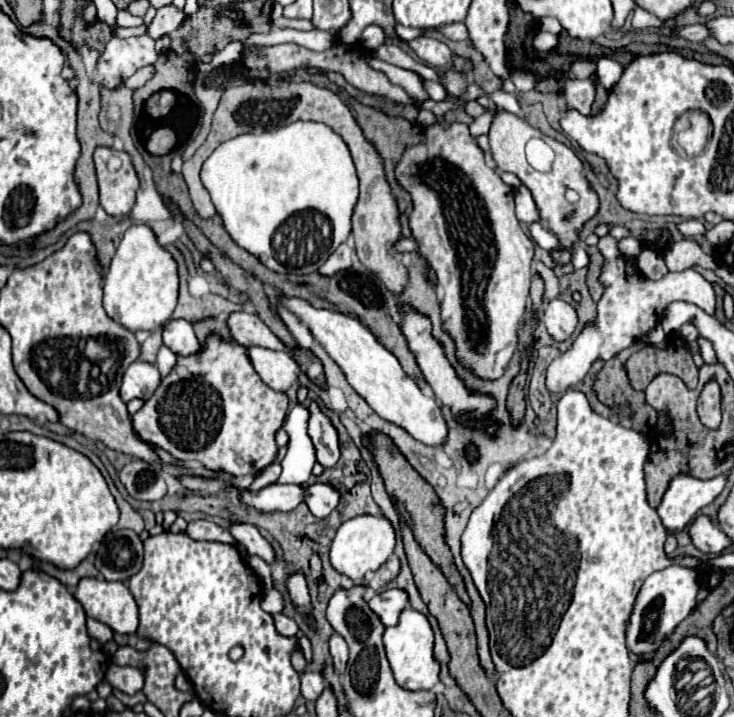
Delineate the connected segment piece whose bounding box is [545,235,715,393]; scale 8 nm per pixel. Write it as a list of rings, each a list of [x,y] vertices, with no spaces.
[[[605,235],[597,243],[599,251],[605,257],[605,267],[601,271],[601,283],[605,285],[605,293],[597,303],[597,323],[583,329],[583,333],[575,339],[573,347],[559,355],[547,369],[547,391],[549,393],[563,393],[575,383],[579,383],[587,371],[591,369],[597,357],[611,359],[619,351],[627,349],[633,341],[647,335],[655,325],[661,321],[663,311],[673,301],[685,301],[701,307],[707,315],[715,315],[715,293],[709,281],[705,281],[695,269],[685,269],[683,273],[667,273],[659,281],[649,281],[639,275],[635,261],[623,257],[617,249],[617,241],[611,235]]]

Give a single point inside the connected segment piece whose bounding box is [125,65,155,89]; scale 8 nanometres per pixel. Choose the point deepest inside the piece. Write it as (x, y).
(141, 76)

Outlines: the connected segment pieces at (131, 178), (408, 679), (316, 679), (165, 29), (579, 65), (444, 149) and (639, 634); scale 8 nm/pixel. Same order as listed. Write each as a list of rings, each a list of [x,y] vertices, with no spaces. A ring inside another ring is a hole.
[[[99,147],[95,149],[93,159],[97,167],[101,207],[113,217],[127,215],[133,209],[135,195],[141,187],[131,155],[127,151]],[[113,159],[117,159],[117,167],[109,165]]]
[[[407,607],[403,611],[403,617],[399,619],[399,625],[385,629],[383,643],[387,649],[387,659],[393,669],[395,681],[401,687],[411,689],[411,691],[419,691],[419,689],[431,689],[439,683],[441,665],[433,657],[433,627],[423,613]]]
[[[303,673],[301,675],[301,695],[307,701],[315,701],[315,697],[319,697],[323,687],[325,687],[325,681],[323,681],[321,673]]]
[[[173,3],[163,5],[157,9],[153,21],[147,25],[147,35],[151,35],[153,39],[163,37],[163,35],[171,35],[185,21],[185,17],[187,15],[177,5],[173,5]]]
[[[575,61],[571,65],[571,73],[577,79],[589,79],[591,73],[595,73],[595,63],[593,61]]]
[[[453,123],[449,129],[443,129],[441,125],[433,125],[425,131],[425,143],[421,145],[415,145],[411,149],[405,151],[401,163],[397,165],[395,169],[395,175],[397,175],[397,181],[399,185],[411,193],[411,199],[413,199],[413,213],[411,213],[411,219],[409,219],[409,225],[411,225],[411,231],[413,231],[413,237],[417,237],[421,241],[421,253],[423,257],[427,257],[427,261],[431,263],[431,267],[435,269],[437,273],[437,281],[439,285],[443,287],[443,303],[441,303],[441,319],[443,319],[443,327],[449,329],[449,333],[453,335],[455,343],[457,343],[457,357],[459,361],[463,361],[467,367],[471,367],[481,379],[497,379],[503,375],[515,347],[517,347],[517,327],[523,319],[523,313],[525,313],[525,305],[527,305],[527,297],[529,297],[529,285],[531,285],[531,259],[533,259],[533,247],[535,243],[525,235],[525,231],[521,229],[517,217],[515,217],[515,203],[513,203],[513,187],[505,185],[499,175],[489,169],[485,165],[485,159],[483,159],[483,151],[479,149],[477,141],[471,137],[469,139],[469,127],[463,125],[463,123]]]
[[[671,565],[663,571],[653,573],[643,583],[639,591],[639,601],[635,603],[635,613],[631,613],[631,621],[627,627],[627,647],[635,655],[645,655],[651,659],[651,653],[659,647],[659,643],[669,635],[697,605],[695,595],[701,589],[701,573],[693,567]]]

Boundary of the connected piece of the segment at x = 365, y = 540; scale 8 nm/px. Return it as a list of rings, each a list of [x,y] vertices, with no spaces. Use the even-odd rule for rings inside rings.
[[[359,515],[353,517],[349,521],[345,521],[335,537],[333,537],[333,545],[331,545],[331,565],[347,575],[353,581],[361,581],[367,573],[377,571],[391,555],[395,549],[395,529],[391,525],[389,519],[385,519],[383,515],[373,517],[373,515]]]

